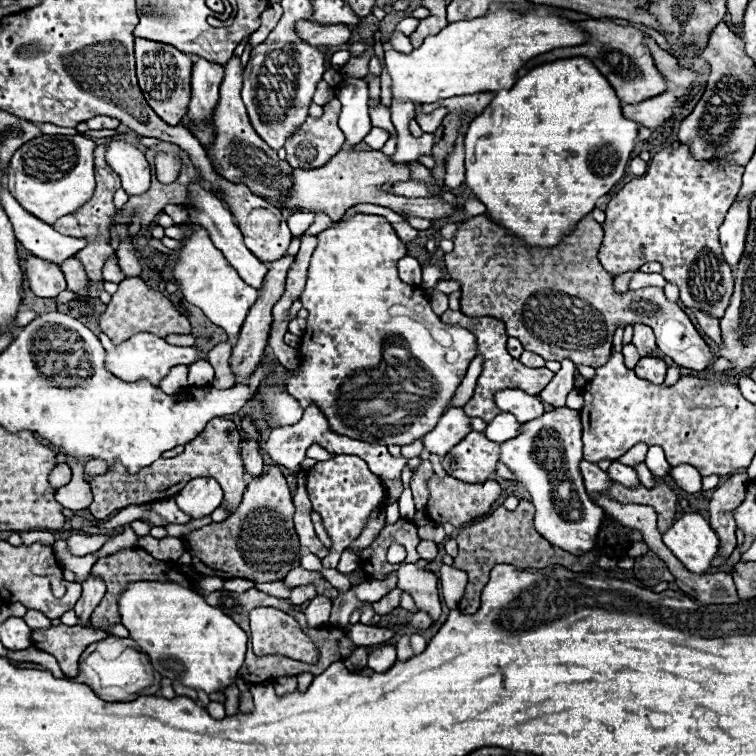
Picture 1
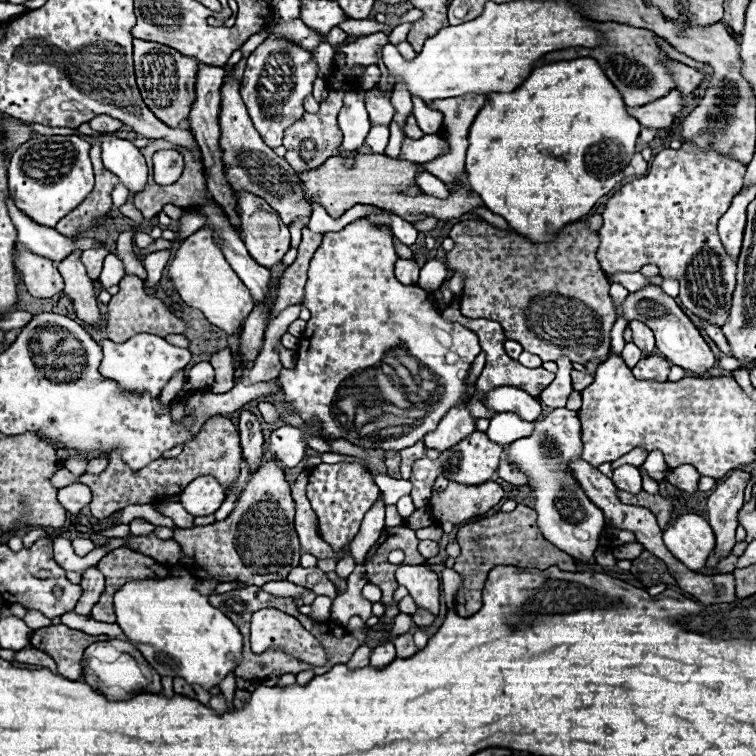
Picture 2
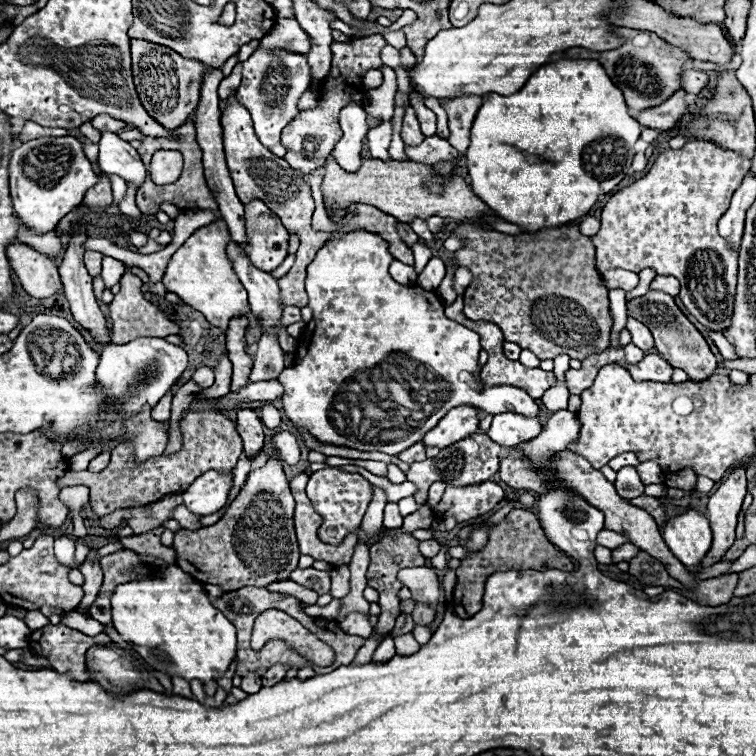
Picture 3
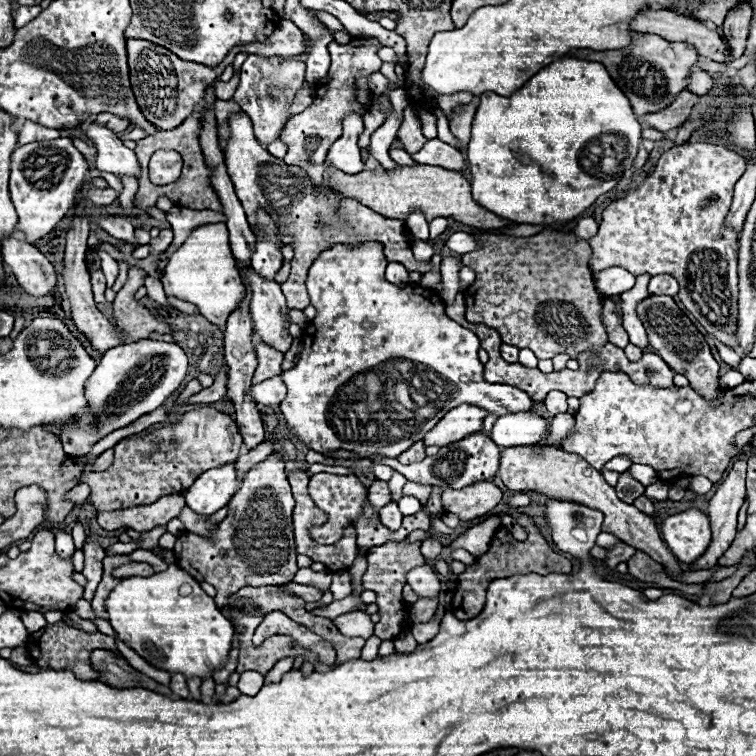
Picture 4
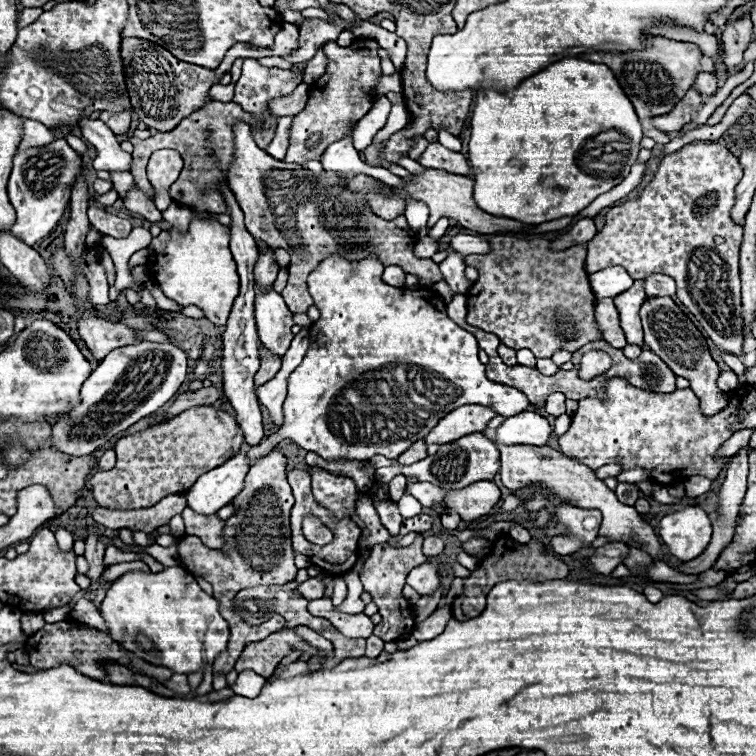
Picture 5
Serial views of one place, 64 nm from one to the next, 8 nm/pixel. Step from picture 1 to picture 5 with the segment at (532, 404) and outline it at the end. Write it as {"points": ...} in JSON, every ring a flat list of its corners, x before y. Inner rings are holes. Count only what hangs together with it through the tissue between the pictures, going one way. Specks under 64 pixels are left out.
{"points":[[332,254,332,256,328,256,328,258,324,258,312,272,310,272,310,276,308,276,308,290,310,290,310,294,312,294,312,298,314,298,314,306,320,310,320,318,310,326,310,348,308,348,308,352,306,352,306,356,304,356,304,360,302,360,302,364,288,376,288,396,286,396,286,400,284,400,284,424,280,426,280,430,275,434,267,437,267,439,263,440,259,445,251,447,250,451,247,453,247,458,249,461,256,461,263,456,267,455,271,450,273,450,276,445,283,439,290,438,290,440,294,440,300,448,302,446,306,446,308,444,308,448,304,448,304,450,308,450,308,452,316,452,318,456,322,456,322,458,326,458,326,460,370,460,372,456,376,456,376,454,382,454,382,456,386,456,386,458,390,458,390,460,396,460,404,450,408,450,410,448,410,444,414,444,416,440,420,440,420,438,424,438,436,424,438,424,438,420,442,418,442,416,446,416,448,412,452,412,454,408,458,408,458,406,464,406,464,404,480,404,480,406,486,406,486,408,492,408,496,414,500,414,500,416,504,416,504,418,508,418,508,416,516,416,516,412,524,412,528,406,530,406,530,402,528,402,528,398,520,392,520,390,516,390,516,388,512,388,512,386,504,386,504,384,498,384,498,382,490,382,488,378,486,378,486,374,484,374,484,364,478,360,478,342,476,342,476,338,470,334,470,332,466,332,464,328,460,328,458,324,454,324,448,316,446,316,446,304,442,302,440,304,440,298,438,298,438,294,436,294,436,290,424,290,424,288,420,288,420,290,410,290,410,288,394,288,394,286,388,286,388,284,384,284,382,282,382,272,384,272,384,264,380,264,380,260,376,260,376,256,372,256,372,258,362,258,362,260,358,260,358,262,348,262,344,256,340,256,340,254],[386,364,416,364,416,366,424,366,428,372,432,372,432,374,426,374,426,376,432,376,432,388,430,388,430,408,428,408,428,418,424,418,424,420,414,420,414,412,410,412,410,410,406,410,400,402,396,402,394,398,374,398,374,396,370,396,370,398,366,398,366,374,368,374,368,370,372,370,372,368,380,368,380,366,386,366]]}

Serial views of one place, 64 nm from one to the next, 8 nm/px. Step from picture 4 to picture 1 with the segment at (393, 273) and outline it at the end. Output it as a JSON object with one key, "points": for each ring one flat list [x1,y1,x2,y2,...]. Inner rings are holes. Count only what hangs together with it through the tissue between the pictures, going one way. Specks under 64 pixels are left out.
{"points":[[406,256,398,262,398,274,400,274,402,282,406,282,410,286,420,286,420,282,422,282,422,268,420,268,418,260,412,256]]}

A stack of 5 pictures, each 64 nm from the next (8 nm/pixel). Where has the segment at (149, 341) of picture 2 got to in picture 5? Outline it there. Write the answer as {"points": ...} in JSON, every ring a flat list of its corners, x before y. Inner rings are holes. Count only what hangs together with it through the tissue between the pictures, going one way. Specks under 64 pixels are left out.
{"points":[[138,342,116,348,94,368,82,386,80,404,52,426,52,444,70,456,88,456,140,418,154,414,180,388,186,378,186,354,174,344]]}

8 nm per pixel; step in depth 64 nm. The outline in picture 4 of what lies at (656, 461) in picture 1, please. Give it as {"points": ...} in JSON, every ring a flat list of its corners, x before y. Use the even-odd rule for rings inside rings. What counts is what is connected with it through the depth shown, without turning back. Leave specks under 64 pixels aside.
{"points":[[632,464,632,466,630,466,630,472,632,472,632,476,634,476,638,482,642,482,644,486,660,482,660,478,658,478,658,472,656,472,656,470,652,470,652,466]]}

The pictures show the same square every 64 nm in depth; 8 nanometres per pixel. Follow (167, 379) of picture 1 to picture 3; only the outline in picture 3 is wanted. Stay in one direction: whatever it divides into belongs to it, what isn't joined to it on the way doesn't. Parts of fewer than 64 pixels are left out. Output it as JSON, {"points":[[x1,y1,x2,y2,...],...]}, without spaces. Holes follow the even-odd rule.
{"points":[[176,384,172,386,172,390,168,390,168,392,160,398,160,402,154,406,154,410,152,410,152,418,154,418,154,420,168,420,168,418,170,418,170,402,172,402,172,396,174,396,174,388,176,388]]}

